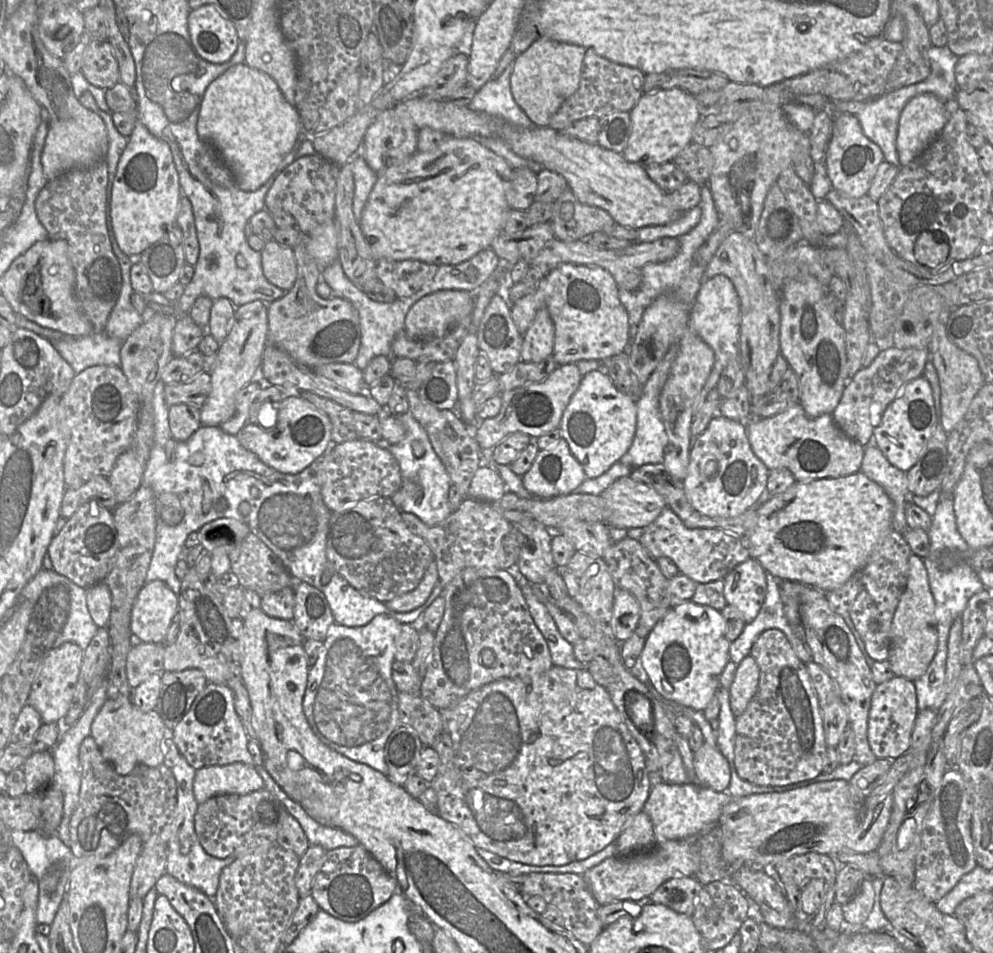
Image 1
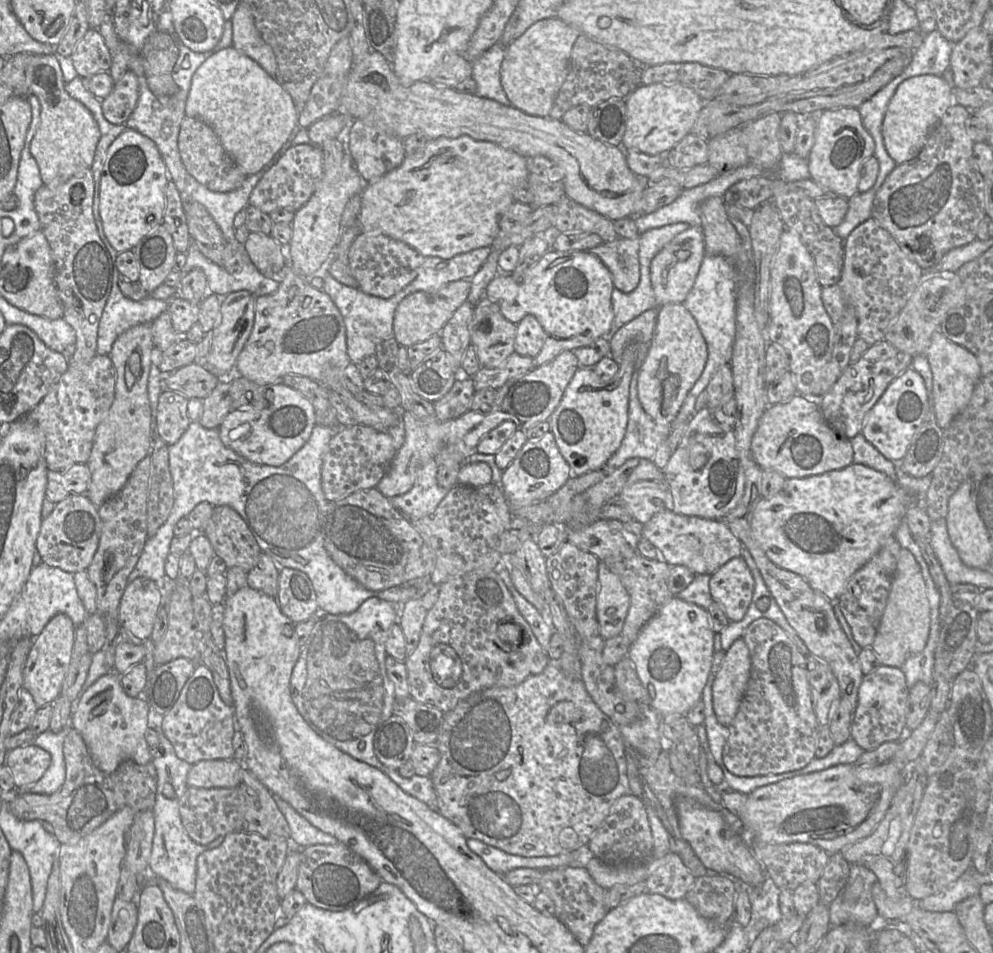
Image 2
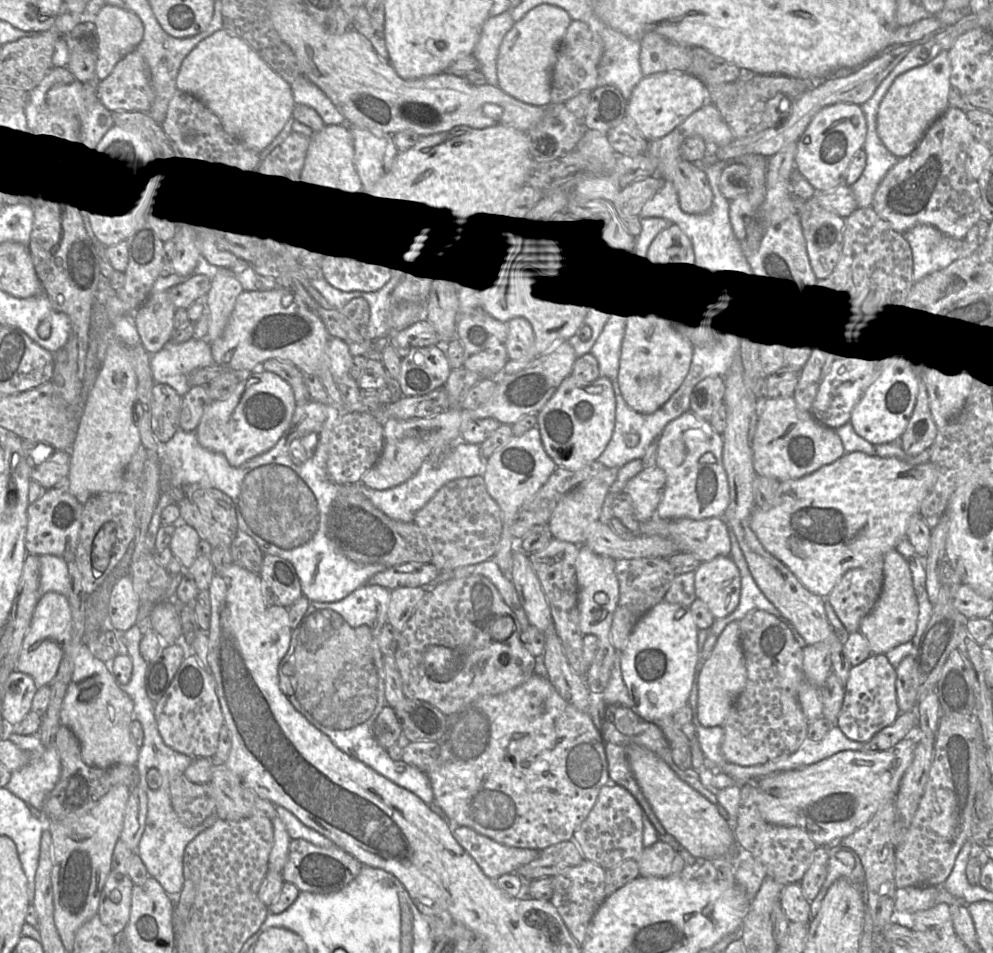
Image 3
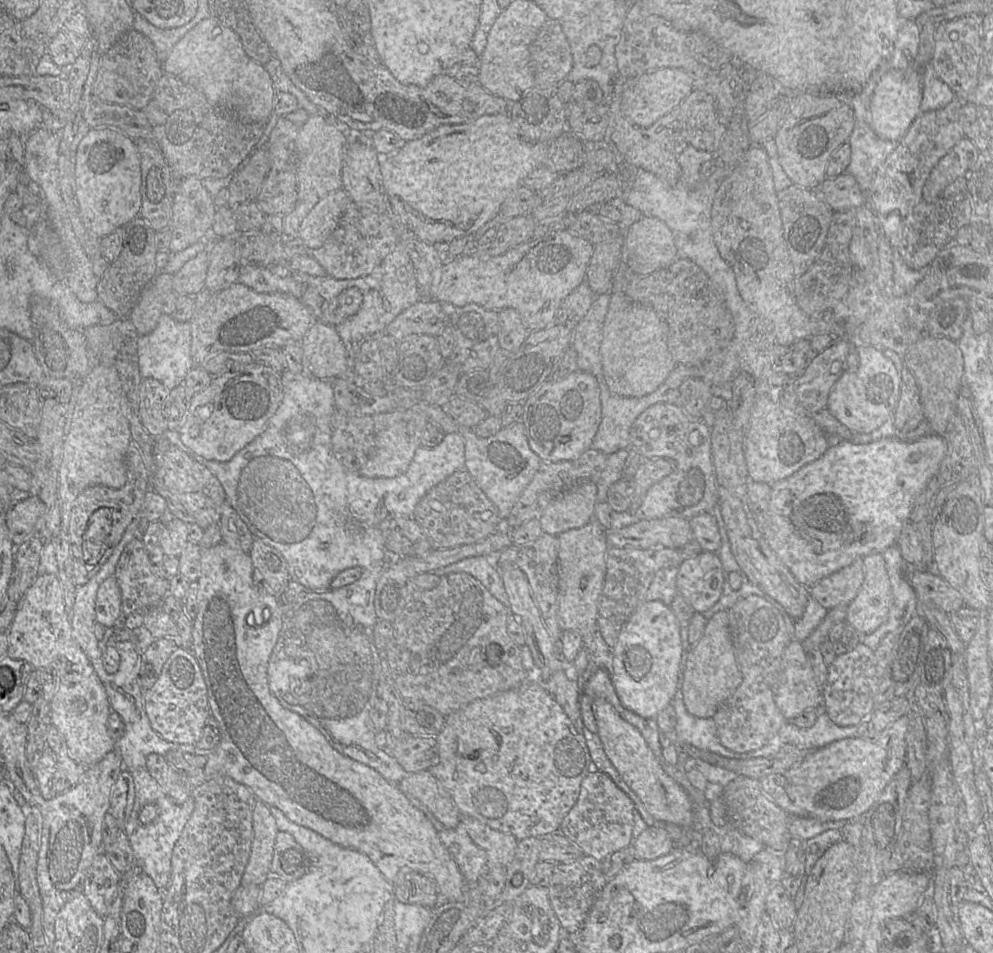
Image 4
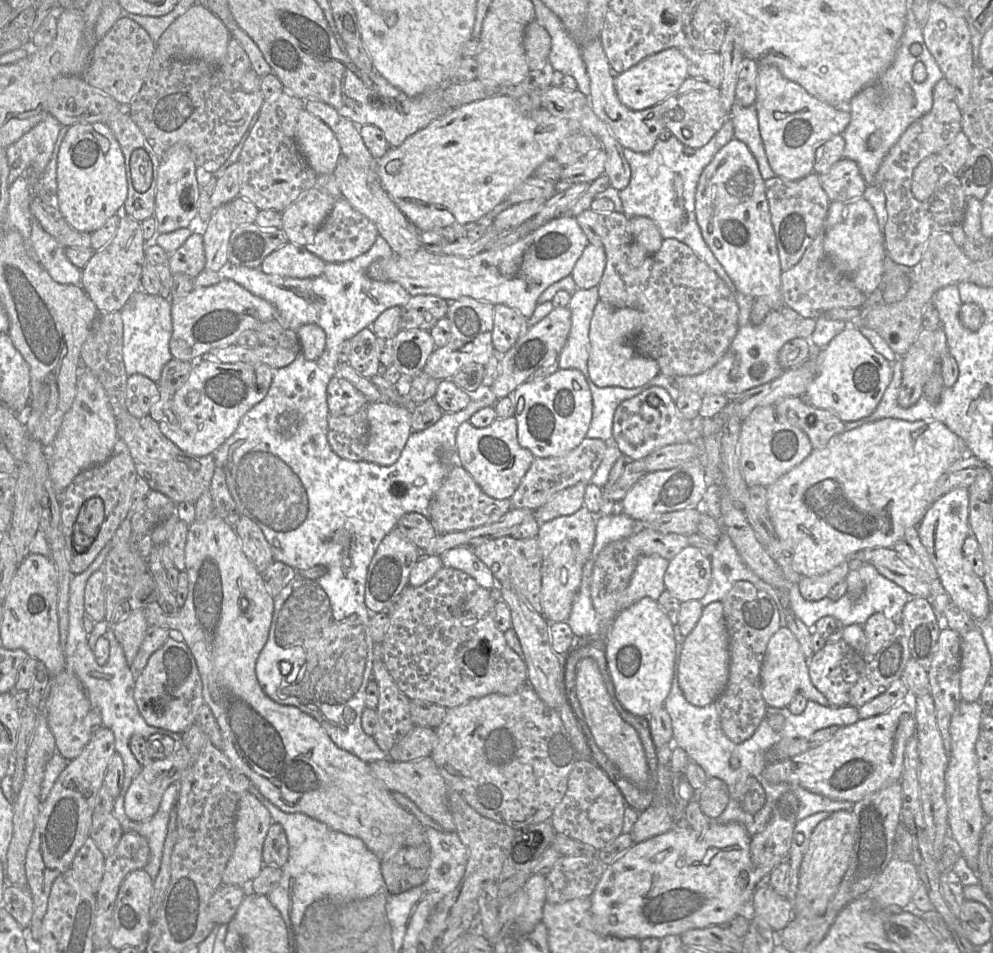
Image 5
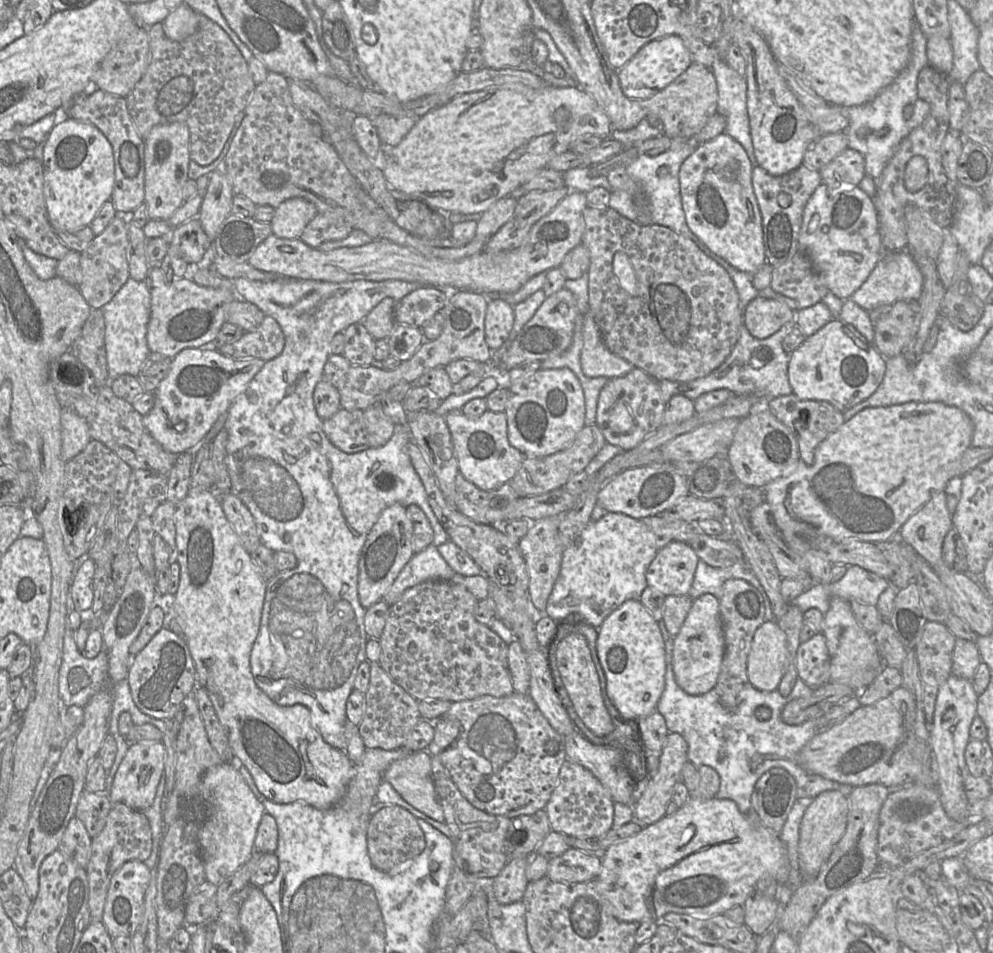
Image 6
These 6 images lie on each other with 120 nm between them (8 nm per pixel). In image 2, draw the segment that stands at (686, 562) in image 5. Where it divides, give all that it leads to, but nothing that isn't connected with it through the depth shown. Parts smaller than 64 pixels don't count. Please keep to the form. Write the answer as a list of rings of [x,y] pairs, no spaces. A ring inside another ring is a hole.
[[[742,557],[729,560],[710,576],[714,603],[721,606],[731,622],[741,621],[753,598],[755,581]]]

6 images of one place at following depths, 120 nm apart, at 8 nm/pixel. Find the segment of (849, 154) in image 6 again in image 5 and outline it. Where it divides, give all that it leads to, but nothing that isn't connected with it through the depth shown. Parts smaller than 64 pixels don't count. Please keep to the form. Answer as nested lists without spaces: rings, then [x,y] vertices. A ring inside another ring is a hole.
[[[843,157],[830,171],[819,176],[830,202],[848,202],[862,198],[866,183],[856,162]]]

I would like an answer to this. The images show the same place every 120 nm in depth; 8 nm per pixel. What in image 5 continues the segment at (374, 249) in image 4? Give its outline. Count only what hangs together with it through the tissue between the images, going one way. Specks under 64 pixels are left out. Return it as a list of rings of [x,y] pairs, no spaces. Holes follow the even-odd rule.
[[[340,197],[318,229],[313,242],[307,244],[305,248],[326,263],[342,263],[366,253],[378,235],[375,224],[358,212],[346,199]]]

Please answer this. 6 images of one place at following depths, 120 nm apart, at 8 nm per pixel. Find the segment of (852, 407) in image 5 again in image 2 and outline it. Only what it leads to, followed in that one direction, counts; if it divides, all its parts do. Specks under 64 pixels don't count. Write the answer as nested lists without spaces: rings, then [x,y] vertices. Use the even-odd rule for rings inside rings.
[[[908,368],[889,384],[876,404],[866,413],[861,434],[886,459],[893,463],[900,463],[928,414],[925,382],[913,368]]]

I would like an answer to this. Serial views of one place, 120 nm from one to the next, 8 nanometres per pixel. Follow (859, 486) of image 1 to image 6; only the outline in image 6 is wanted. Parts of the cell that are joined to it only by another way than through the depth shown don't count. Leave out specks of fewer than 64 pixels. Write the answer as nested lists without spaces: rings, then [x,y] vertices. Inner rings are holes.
[[[940,402],[864,408],[817,445],[812,464],[800,459],[785,475],[767,484],[763,490],[765,502],[786,544],[802,556],[813,581],[830,584],[833,564],[815,542],[826,538],[875,544],[895,538],[901,526],[933,493],[955,485],[960,479],[961,455],[971,447],[973,431],[972,420],[964,411]]]

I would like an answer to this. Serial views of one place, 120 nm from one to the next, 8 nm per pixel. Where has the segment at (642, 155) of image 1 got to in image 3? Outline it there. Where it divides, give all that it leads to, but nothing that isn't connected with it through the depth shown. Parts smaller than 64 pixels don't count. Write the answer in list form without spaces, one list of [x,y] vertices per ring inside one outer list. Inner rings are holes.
[[[662,72],[644,76],[634,87],[627,100],[625,117],[631,119],[642,136],[651,142],[671,133],[705,103],[710,103],[706,86],[694,75]]]

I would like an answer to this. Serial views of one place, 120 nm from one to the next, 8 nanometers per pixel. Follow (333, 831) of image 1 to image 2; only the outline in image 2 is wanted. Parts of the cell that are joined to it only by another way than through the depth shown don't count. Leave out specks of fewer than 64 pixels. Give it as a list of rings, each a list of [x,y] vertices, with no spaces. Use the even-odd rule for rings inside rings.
[[[275,797],[275,802],[289,825],[289,840],[295,848],[304,848],[317,844],[335,845],[339,843],[335,837],[314,827],[283,799],[280,802]]]

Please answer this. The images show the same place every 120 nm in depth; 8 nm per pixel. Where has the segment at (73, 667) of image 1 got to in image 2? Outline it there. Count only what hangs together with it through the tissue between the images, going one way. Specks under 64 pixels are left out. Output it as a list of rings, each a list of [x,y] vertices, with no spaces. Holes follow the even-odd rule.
[[[65,614],[52,617],[32,642],[23,670],[23,686],[31,693],[38,708],[51,705],[61,695],[75,641],[75,624]]]

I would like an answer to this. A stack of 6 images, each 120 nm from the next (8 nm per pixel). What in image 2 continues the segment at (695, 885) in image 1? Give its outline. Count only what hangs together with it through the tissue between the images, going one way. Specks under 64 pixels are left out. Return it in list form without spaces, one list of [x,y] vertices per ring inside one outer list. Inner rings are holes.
[[[669,851],[647,863],[648,876],[644,881],[646,892],[659,894],[671,900],[685,898],[695,877],[684,865],[677,853]]]

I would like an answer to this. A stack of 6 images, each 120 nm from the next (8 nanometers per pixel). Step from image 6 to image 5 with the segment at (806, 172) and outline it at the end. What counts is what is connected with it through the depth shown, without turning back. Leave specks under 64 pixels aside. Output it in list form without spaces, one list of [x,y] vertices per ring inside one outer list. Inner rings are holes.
[[[814,172],[796,181],[772,177],[765,180],[765,191],[783,272],[801,260],[806,249],[824,227],[830,200],[820,184],[819,176]]]

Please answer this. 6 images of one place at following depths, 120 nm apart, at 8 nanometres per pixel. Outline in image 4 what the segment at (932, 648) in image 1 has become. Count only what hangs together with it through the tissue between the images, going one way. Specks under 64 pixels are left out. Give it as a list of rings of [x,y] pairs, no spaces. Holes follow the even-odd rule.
[[[881,553],[871,554],[862,558],[864,581],[856,598],[848,605],[846,621],[859,633],[873,633],[886,620],[893,601],[892,588]]]

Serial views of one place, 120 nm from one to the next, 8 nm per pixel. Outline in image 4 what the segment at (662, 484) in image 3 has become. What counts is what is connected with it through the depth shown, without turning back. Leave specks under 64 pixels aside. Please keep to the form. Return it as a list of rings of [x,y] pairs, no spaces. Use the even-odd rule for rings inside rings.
[[[664,457],[646,458],[637,468],[633,481],[635,494],[630,512],[636,516],[647,491],[675,470],[675,463]]]

